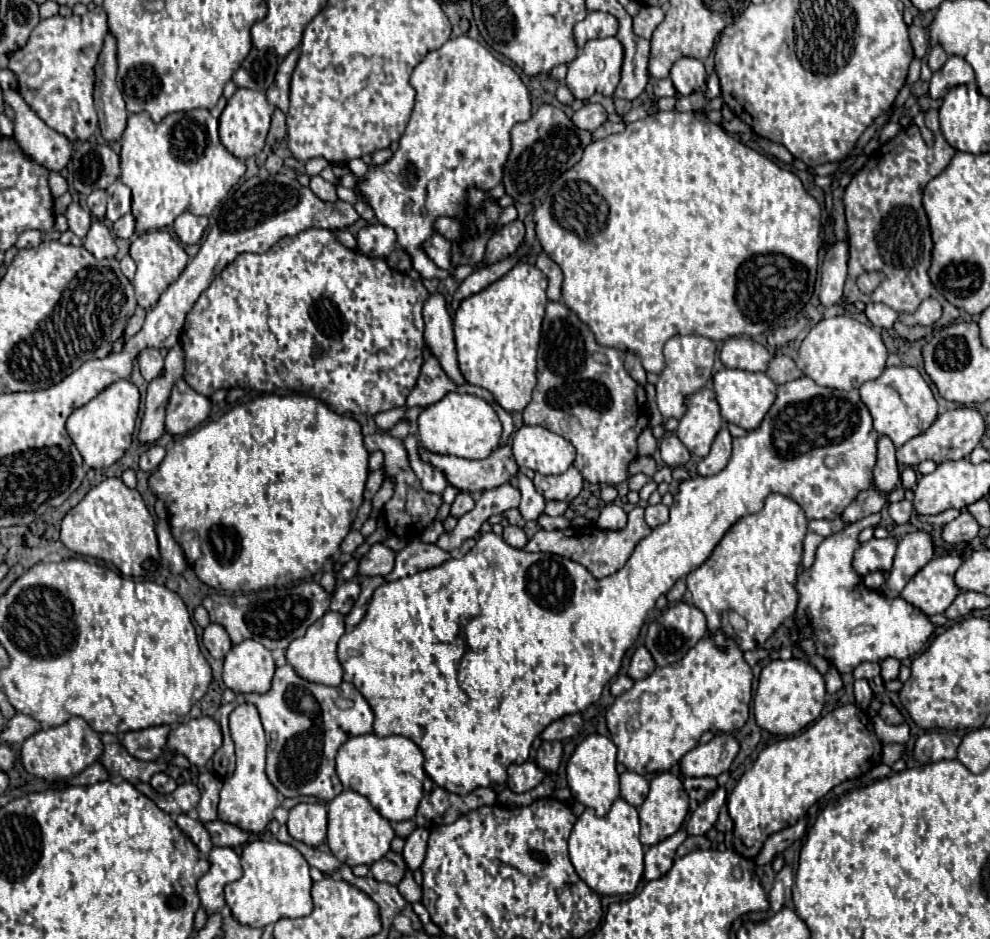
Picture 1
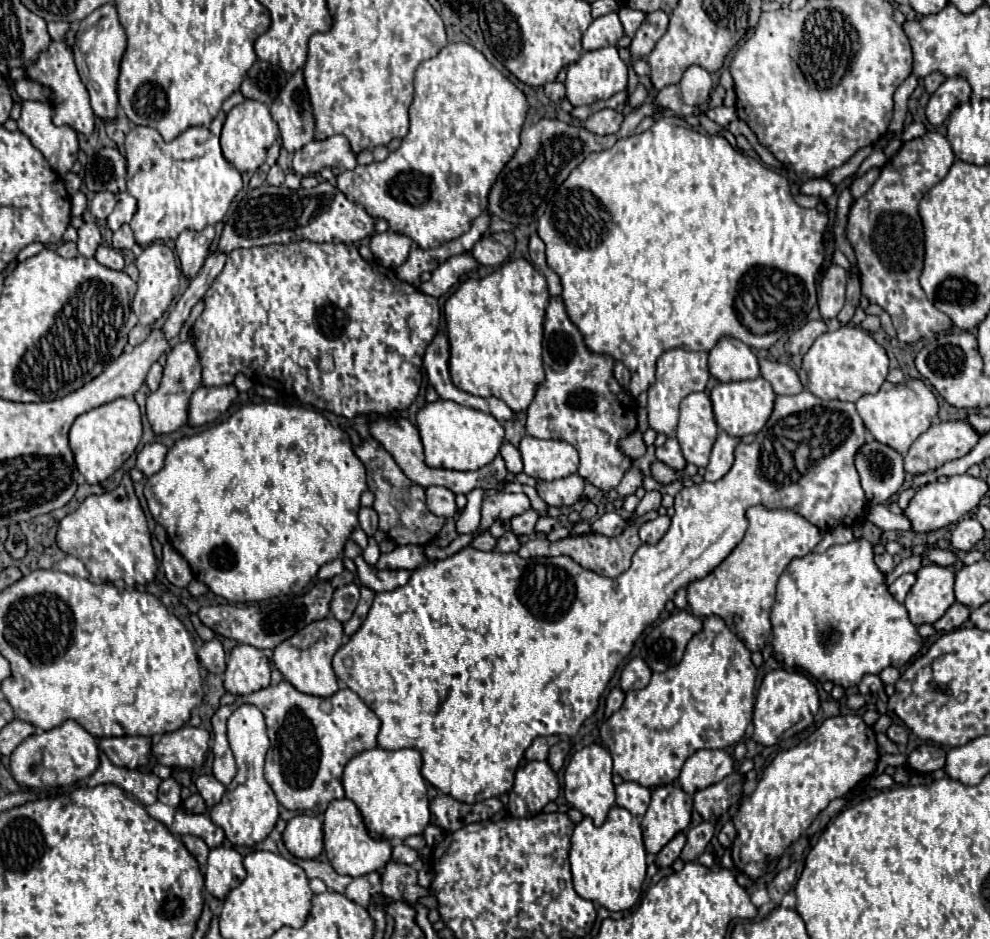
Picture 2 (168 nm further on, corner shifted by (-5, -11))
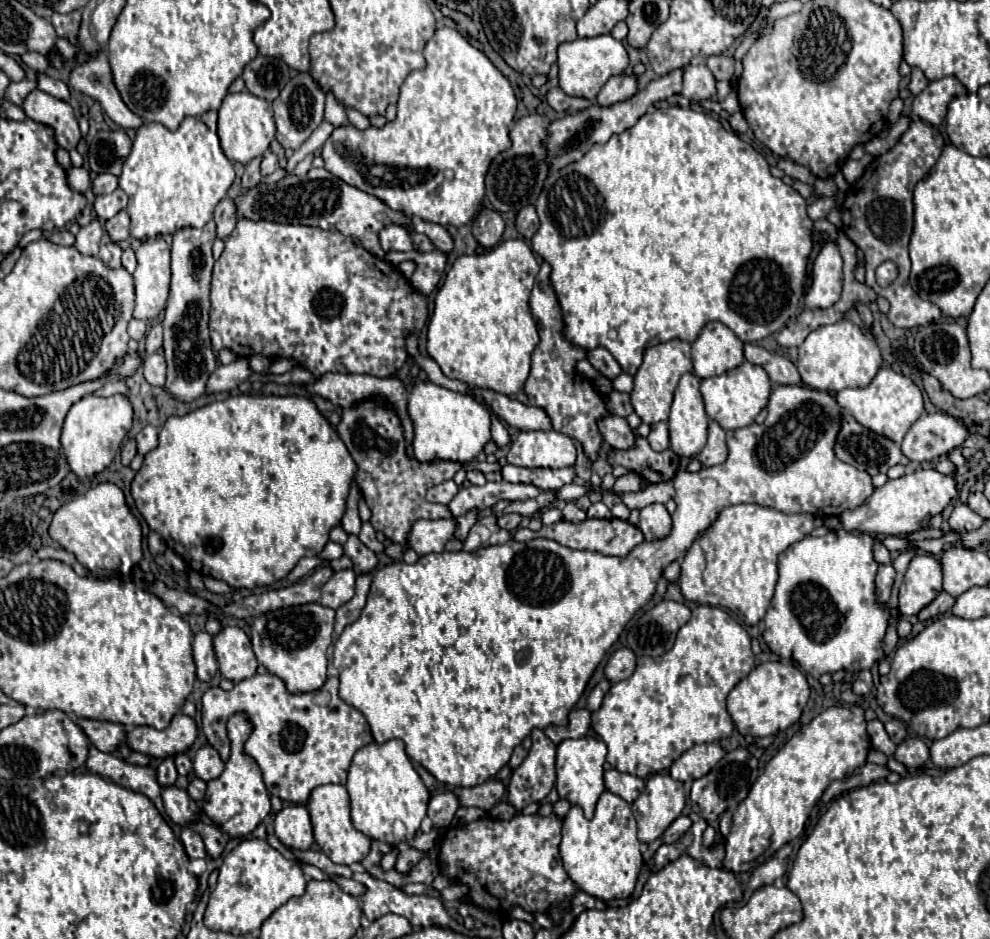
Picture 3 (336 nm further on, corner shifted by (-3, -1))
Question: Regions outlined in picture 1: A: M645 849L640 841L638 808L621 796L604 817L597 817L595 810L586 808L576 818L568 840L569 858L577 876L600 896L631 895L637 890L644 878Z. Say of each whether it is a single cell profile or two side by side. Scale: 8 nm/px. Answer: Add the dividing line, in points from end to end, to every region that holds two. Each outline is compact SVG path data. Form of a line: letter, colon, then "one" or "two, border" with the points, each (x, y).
A: one

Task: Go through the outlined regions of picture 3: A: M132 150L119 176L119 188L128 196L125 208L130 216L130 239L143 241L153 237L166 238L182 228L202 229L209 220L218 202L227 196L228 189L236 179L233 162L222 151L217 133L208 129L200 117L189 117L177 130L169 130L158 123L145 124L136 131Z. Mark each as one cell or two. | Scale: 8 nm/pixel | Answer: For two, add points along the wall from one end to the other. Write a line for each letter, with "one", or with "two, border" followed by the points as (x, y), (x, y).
A: one

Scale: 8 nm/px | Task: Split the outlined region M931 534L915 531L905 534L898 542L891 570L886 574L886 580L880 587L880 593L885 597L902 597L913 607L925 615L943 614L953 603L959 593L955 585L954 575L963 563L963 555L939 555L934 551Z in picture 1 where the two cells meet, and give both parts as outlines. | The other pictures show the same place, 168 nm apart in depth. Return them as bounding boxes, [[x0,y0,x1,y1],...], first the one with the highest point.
[[880,531,936,597],[900,555,963,616]]

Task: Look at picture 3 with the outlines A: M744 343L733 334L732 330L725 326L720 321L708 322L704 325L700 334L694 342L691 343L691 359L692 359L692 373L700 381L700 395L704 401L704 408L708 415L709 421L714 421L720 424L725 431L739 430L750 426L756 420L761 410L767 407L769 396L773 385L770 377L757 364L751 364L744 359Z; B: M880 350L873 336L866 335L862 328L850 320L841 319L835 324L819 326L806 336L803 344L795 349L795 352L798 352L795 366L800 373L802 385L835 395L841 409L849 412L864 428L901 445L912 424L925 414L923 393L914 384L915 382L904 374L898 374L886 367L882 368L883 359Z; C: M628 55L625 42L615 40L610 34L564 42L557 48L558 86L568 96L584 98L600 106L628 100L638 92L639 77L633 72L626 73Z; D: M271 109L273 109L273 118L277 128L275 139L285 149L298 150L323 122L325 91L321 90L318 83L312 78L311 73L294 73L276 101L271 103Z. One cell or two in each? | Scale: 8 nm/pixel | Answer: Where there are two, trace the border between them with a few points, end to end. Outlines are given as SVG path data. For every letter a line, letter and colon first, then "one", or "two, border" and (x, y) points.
A: two, border (745, 361), (722, 373), (701, 379)
B: two, border (881, 368), (863, 387), (846, 387), (838, 390), (835, 394)
C: two, border (625, 71), (612, 75), (601, 86), (595, 97), (595, 102)
D: one

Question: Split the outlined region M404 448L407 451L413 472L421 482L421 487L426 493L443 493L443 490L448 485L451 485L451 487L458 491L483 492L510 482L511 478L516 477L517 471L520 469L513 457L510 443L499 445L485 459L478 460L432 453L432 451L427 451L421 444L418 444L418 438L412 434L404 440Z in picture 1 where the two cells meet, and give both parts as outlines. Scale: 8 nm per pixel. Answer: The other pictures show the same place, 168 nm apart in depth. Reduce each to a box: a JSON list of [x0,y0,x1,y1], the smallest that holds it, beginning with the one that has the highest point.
[[404,434,448,493],[418,443,519,492]]

